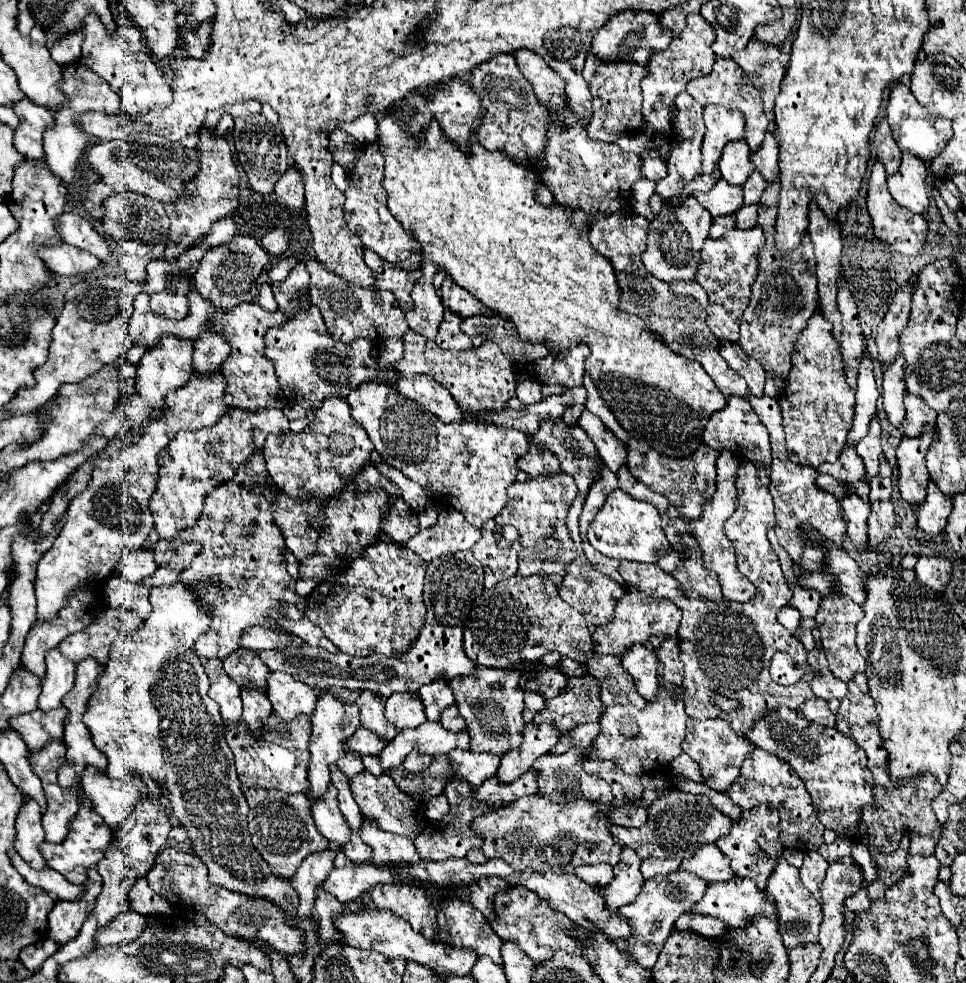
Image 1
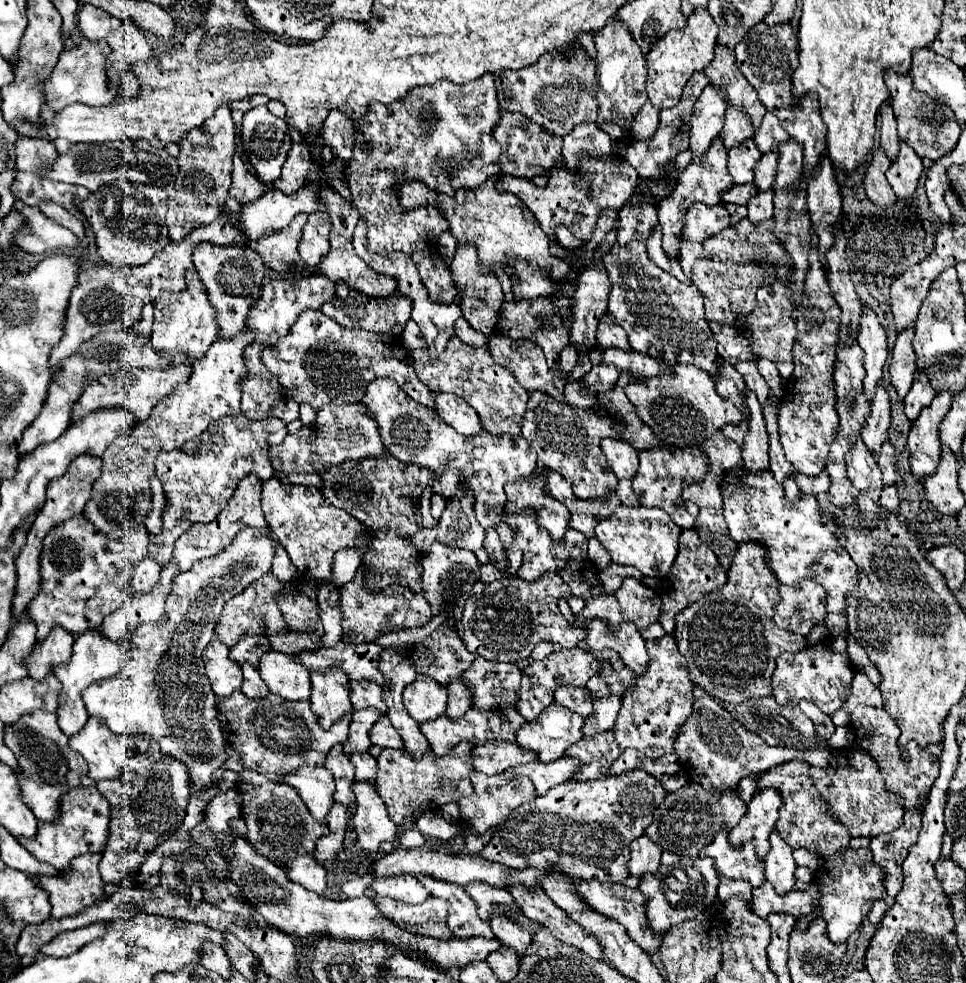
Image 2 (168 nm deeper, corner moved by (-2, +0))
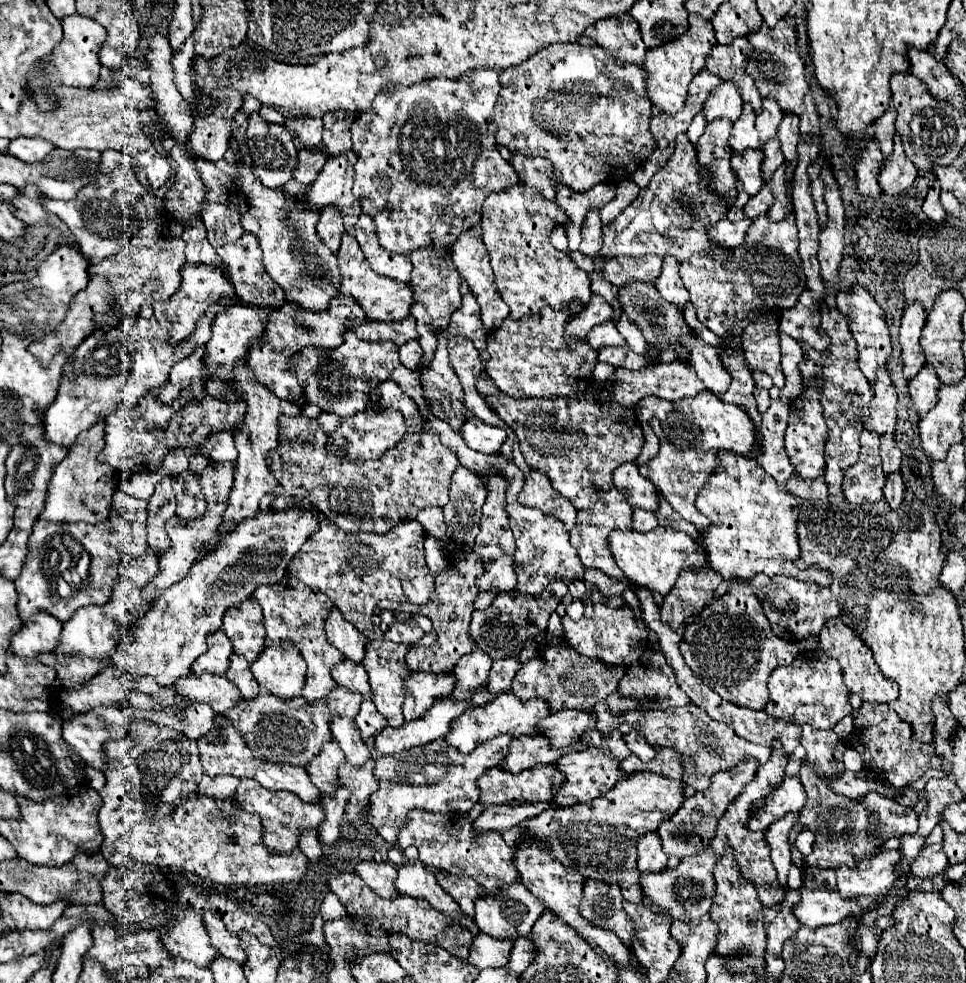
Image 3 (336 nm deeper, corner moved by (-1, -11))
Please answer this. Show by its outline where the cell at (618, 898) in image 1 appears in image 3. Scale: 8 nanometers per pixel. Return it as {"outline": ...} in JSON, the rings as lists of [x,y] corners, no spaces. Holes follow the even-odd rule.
{"outline":[[[656,833],[646,835],[638,841],[638,871],[640,873],[664,871],[666,861],[668,861],[668,855],[662,851],[662,845]]]}

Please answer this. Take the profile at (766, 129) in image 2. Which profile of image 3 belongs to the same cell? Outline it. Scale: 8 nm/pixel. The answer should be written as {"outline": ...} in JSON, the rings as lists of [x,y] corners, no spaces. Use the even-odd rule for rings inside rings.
{"outline":[[[762,99],[762,113],[756,117],[756,129],[760,131],[762,143],[778,135],[782,117],[782,109],[778,107],[778,103],[774,103],[774,99]]]}

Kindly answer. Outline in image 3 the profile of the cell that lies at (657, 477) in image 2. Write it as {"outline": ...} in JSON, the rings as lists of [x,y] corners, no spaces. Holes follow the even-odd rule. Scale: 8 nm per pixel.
{"outline":[[[660,495],[660,507],[656,509],[656,519],[663,527],[670,527],[677,531],[681,531],[689,535],[693,540],[696,540],[700,533],[697,528],[681,518],[680,514],[673,510],[670,504]]]}

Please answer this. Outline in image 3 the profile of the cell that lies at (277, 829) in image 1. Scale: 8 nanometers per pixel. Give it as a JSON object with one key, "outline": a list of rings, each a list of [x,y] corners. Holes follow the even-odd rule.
{"outline":[[[242,779],[236,791],[238,805],[248,813],[258,813],[262,823],[262,841],[270,843],[268,847],[278,853],[290,853],[300,845],[300,835],[304,829],[318,829],[322,821],[326,819],[322,805],[310,805],[302,803],[294,793],[290,791],[268,791],[254,779]]]}

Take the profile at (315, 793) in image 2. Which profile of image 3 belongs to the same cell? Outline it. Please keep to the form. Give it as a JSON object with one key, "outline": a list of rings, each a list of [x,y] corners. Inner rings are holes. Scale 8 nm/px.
{"outline":[[[222,715],[216,717],[216,727],[208,735],[198,739],[198,749],[200,749],[200,761],[204,767],[204,773],[210,777],[218,777],[218,775],[250,777],[270,791],[294,791],[306,803],[320,803],[322,799],[322,793],[310,781],[310,775],[306,769],[294,767],[294,765],[282,765],[282,763],[276,765],[250,755],[250,749],[246,747],[246,741],[242,739],[242,735],[238,735],[238,731],[234,731],[234,727],[230,727],[228,719]]]}

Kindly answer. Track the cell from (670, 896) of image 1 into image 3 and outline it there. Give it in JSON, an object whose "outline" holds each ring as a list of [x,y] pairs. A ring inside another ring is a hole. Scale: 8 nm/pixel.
{"outline":[[[704,849],[696,857],[682,859],[676,869],[664,869],[660,873],[642,873],[640,883],[644,895],[666,915],[674,921],[696,921],[706,915],[712,907],[714,897],[714,867],[716,859],[710,855],[710,849]]]}

